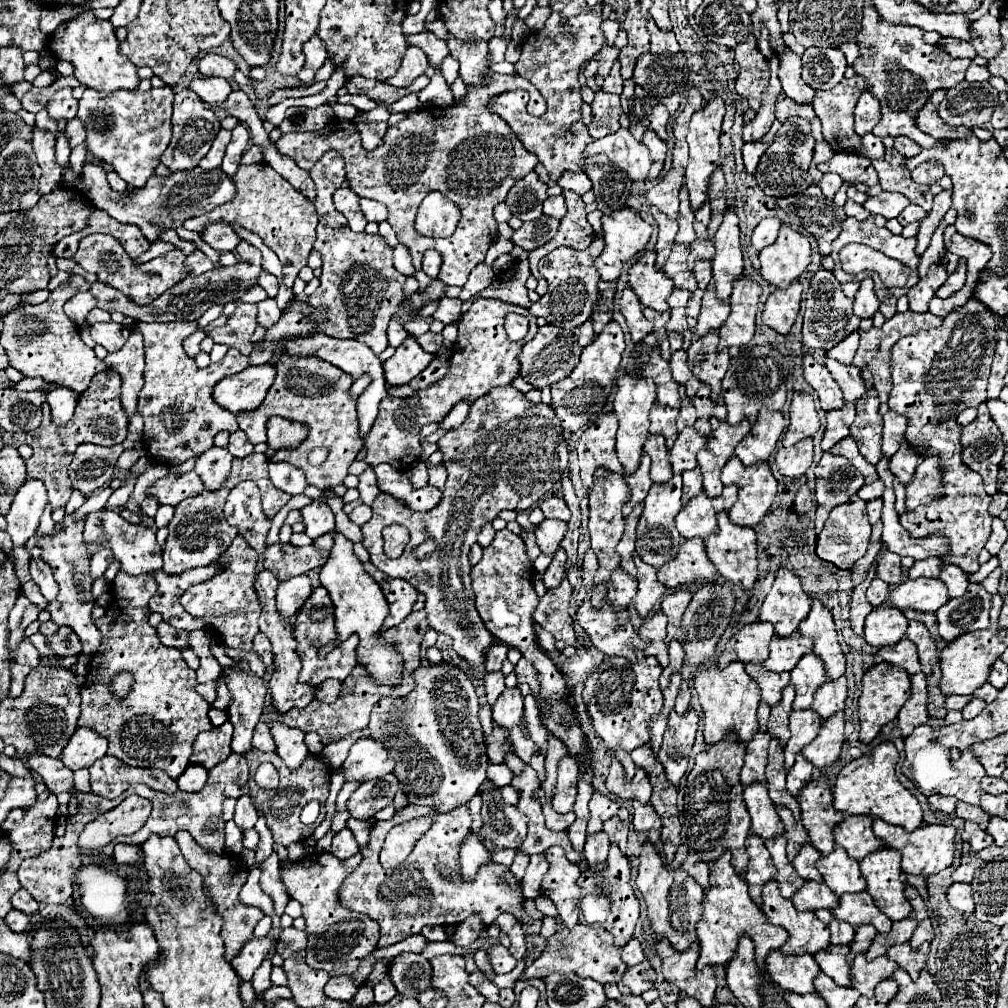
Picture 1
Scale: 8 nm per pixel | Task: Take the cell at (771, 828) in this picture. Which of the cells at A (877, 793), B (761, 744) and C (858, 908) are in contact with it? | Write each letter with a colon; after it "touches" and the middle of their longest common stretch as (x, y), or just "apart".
A: apart
B: touches (755, 782)
C: apart

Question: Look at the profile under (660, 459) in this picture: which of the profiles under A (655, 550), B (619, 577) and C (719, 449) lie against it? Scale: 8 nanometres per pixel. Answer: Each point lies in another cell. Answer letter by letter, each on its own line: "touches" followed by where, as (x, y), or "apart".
A: touches (664, 482)
B: apart
C: apart

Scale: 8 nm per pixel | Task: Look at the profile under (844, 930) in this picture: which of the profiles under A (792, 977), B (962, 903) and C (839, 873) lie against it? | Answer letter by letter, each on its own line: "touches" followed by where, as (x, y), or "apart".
A: apart
B: apart
C: apart

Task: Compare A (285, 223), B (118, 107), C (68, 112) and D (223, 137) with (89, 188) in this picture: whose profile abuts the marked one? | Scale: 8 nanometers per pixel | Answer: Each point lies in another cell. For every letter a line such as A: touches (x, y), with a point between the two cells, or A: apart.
A: touches (217, 206)
B: touches (145, 184)
C: apart
D: touches (207, 170)

